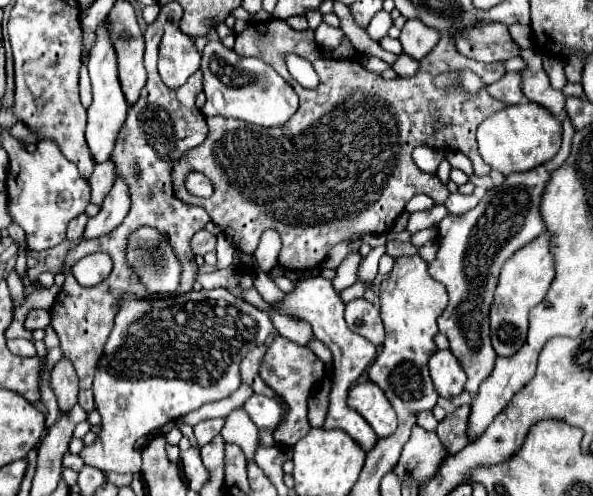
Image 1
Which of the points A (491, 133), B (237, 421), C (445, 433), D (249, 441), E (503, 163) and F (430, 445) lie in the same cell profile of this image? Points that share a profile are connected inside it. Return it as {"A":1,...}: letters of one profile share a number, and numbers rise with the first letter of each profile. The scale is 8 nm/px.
{"A":1,"B":2,"C":3,"D":2,"E":1,"F":4}

